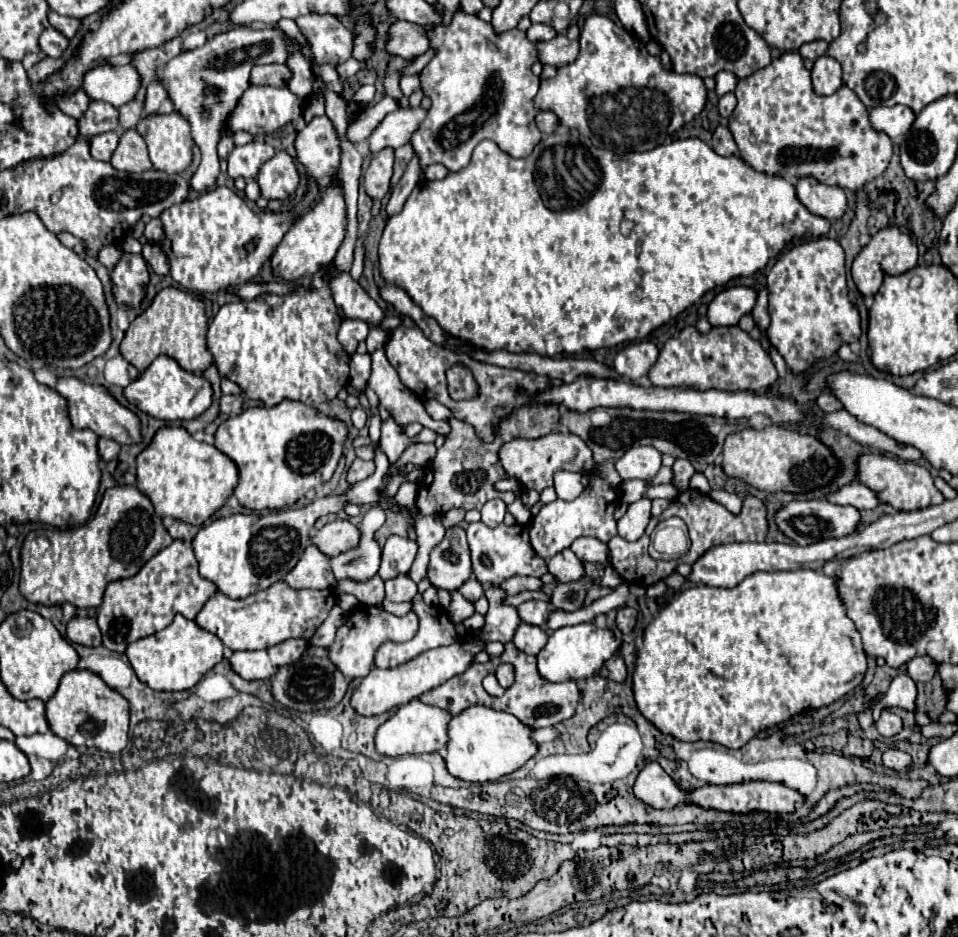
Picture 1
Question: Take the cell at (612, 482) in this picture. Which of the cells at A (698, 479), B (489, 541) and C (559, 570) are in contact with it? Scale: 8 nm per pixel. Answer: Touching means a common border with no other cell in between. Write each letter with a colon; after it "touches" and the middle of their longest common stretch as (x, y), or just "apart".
A: apart
B: touches (532, 545)
C: touches (557, 552)

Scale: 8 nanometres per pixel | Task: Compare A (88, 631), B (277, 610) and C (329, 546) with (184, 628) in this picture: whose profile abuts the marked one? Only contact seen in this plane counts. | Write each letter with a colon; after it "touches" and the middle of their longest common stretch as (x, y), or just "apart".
A: apart
B: touches (210, 631)
C: apart

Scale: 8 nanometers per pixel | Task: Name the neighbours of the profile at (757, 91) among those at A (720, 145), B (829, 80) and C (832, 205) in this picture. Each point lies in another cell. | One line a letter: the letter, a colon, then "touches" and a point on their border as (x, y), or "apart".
A: touches (733, 139)
B: touches (818, 93)
C: touches (820, 181)

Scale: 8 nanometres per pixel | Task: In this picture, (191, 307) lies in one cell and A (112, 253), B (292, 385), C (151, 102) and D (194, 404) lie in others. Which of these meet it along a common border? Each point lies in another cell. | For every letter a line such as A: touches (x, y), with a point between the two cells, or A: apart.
A: apart
B: touches (206, 341)
C: apart
D: touches (175, 361)

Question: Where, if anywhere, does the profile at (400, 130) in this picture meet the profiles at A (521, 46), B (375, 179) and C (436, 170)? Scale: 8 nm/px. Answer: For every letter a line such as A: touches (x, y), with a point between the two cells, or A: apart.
A: touches (419, 126)
B: touches (382, 149)
C: apart

